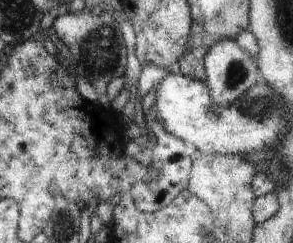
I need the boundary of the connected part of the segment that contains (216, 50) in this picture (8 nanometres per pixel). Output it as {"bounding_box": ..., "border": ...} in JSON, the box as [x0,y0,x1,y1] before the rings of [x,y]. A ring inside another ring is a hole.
{"bounding_box":[203,39,259,106],"border":[[[224,39],[215,42],[203,60],[206,71],[206,84],[215,105],[233,106],[238,104],[246,91],[259,81],[258,63],[235,40]]]}

